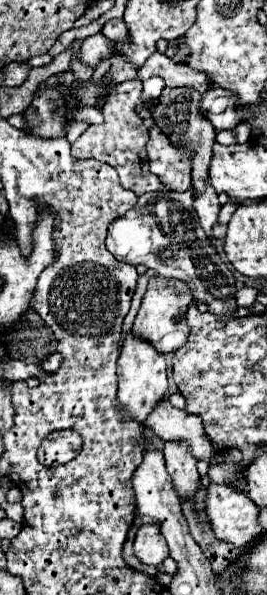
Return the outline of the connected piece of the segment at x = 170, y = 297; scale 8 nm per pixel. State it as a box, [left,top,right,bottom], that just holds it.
[133,275,193,353]

